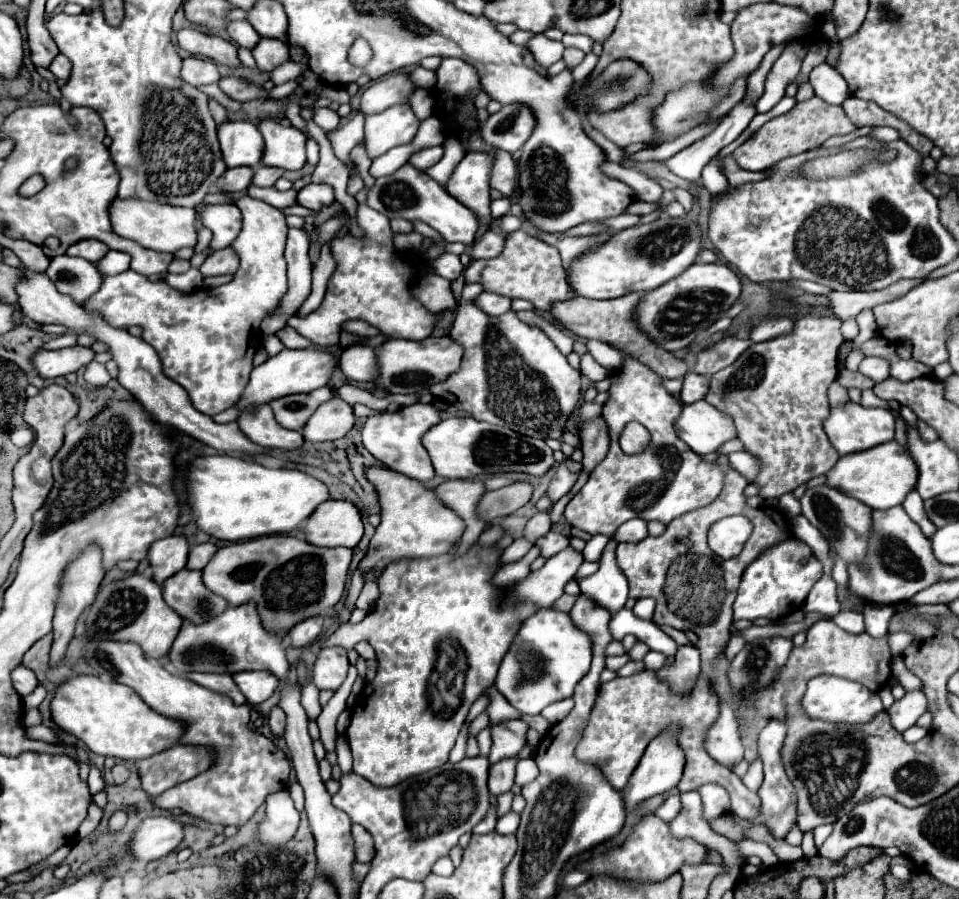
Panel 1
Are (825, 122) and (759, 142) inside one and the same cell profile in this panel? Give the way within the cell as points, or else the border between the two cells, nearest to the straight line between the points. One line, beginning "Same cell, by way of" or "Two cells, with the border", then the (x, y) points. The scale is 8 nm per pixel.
Same cell, by way of (792, 138)

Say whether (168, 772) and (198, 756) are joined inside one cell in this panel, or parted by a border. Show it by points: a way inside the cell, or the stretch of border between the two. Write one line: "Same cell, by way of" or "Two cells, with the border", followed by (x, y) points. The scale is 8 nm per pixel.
Same cell, by way of (180, 759)

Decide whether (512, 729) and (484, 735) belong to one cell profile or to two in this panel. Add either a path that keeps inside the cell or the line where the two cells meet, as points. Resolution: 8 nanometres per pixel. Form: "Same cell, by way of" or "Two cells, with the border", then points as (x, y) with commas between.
Two cells, with the border (489, 727), (491, 729), (492, 738), (489, 758)

